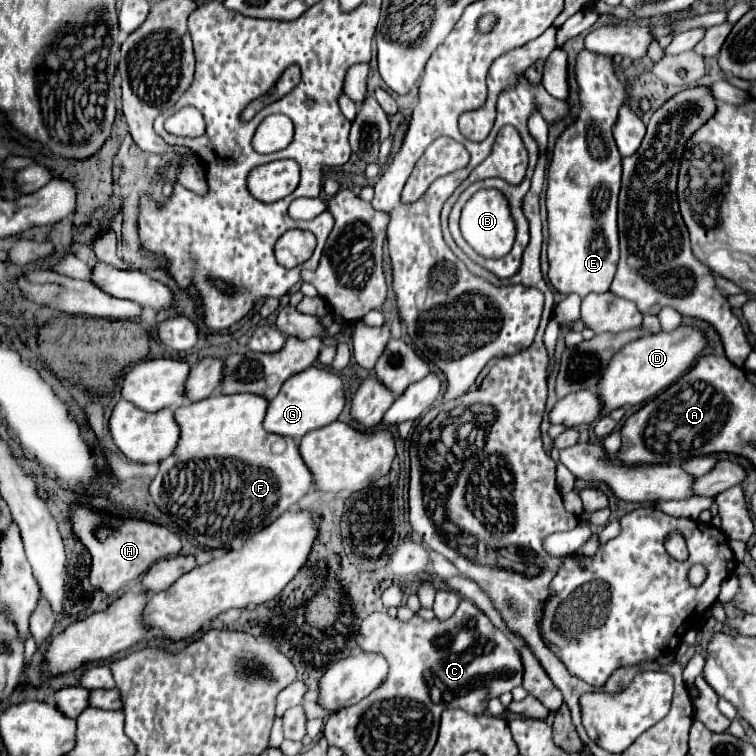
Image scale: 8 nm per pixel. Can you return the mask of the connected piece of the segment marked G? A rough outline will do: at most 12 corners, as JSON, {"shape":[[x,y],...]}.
{"shape":[[311,366],[271,400],[265,430],[301,440],[339,418],[343,380]]}

